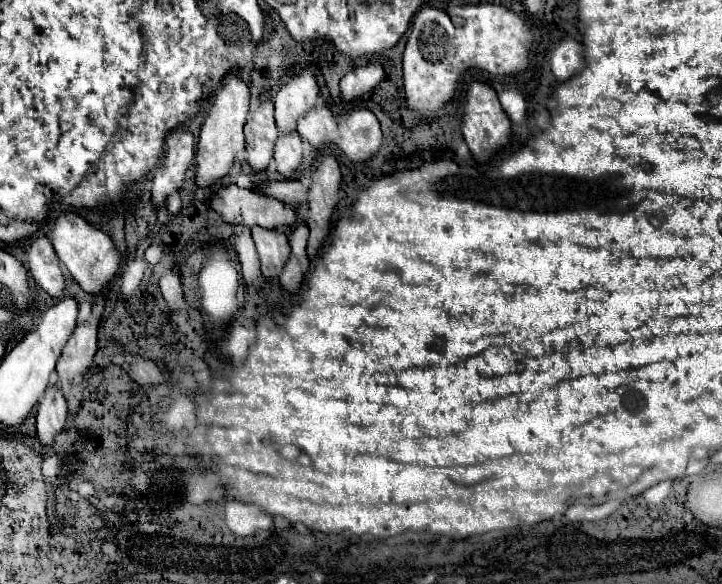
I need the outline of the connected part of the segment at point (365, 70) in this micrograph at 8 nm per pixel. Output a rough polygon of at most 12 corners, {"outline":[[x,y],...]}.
{"outline":[[379,62],[341,78],[341,96],[355,100],[383,78]]}

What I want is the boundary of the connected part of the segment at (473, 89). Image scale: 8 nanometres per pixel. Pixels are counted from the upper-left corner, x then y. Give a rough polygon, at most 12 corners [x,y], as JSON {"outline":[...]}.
{"outline":[[471,82],[461,132],[477,162],[507,144],[511,120],[489,84]]}

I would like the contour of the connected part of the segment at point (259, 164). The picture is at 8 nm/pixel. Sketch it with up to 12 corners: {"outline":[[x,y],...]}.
{"outline":[[271,98],[245,124],[247,162],[255,172],[273,158],[279,136]]}

